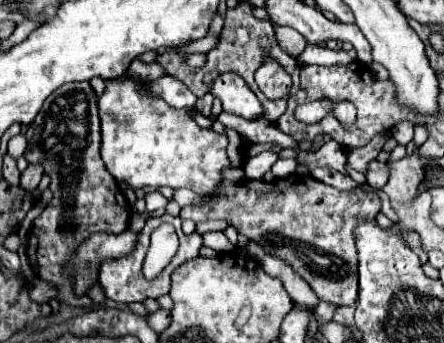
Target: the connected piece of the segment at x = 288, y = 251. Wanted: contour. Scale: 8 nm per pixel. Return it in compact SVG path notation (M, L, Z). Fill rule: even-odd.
M292 174L274 182L244 180L220 182L204 206L184 206L182 220L226 220L238 234L260 244L268 254L278 256L302 276L316 296L334 306L348 306L358 296L358 254L354 226L364 218L374 218L380 210L376 192L338 192L312 178Z

